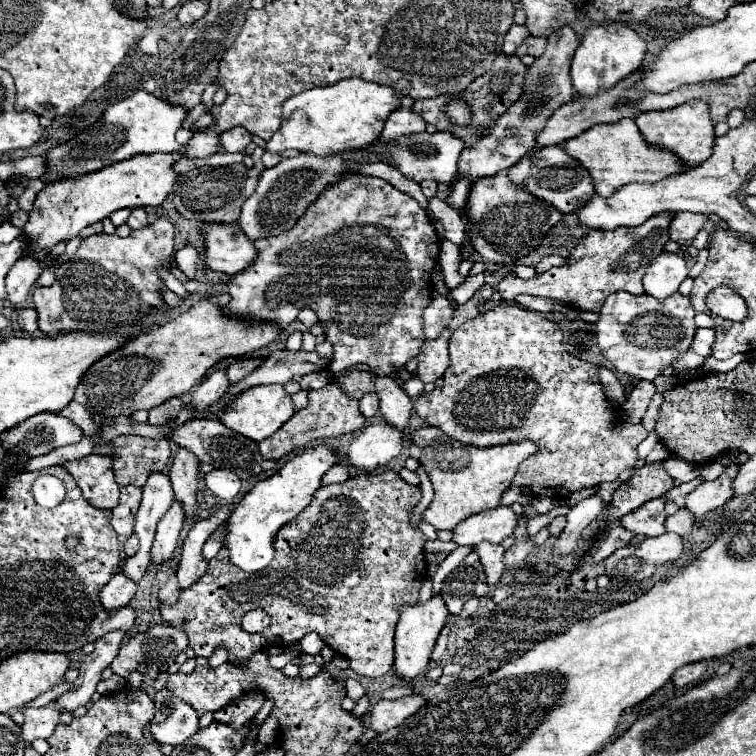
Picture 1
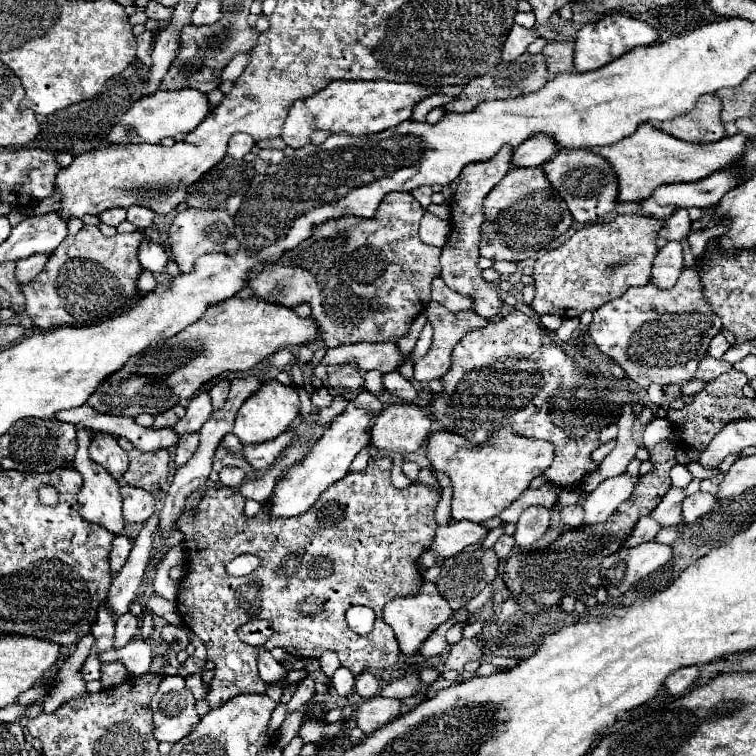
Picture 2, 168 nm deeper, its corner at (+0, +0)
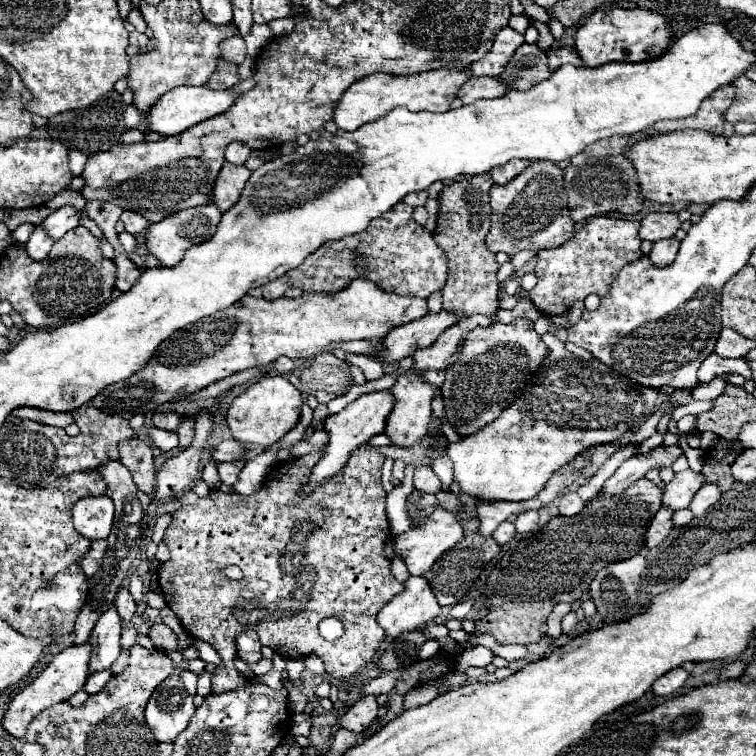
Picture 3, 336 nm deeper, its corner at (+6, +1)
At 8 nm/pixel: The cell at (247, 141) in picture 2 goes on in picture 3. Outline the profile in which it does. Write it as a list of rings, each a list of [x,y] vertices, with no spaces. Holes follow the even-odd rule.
[[[233,142],[233,144],[229,144],[227,150],[225,150],[225,160],[231,162],[231,164],[241,166],[241,164],[245,164],[245,160],[249,158],[249,154],[251,154],[251,148],[249,148],[249,146],[245,146],[245,144],[241,144],[241,142]]]

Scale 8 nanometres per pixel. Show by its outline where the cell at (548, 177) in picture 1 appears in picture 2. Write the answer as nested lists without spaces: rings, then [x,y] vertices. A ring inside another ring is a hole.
[[[561,149],[551,161],[545,161],[541,169],[555,187],[555,191],[567,203],[575,221],[589,223],[613,211],[613,205],[617,201],[617,185],[615,185],[617,179],[611,165],[603,157],[579,149]]]

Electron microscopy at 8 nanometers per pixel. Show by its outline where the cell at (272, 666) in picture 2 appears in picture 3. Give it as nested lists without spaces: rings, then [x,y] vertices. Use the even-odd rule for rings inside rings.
[[[245,630],[237,636],[237,652],[239,652],[239,658],[247,664],[253,664],[253,662],[259,662],[261,660],[261,642],[259,642],[259,636],[257,632],[253,630]]]

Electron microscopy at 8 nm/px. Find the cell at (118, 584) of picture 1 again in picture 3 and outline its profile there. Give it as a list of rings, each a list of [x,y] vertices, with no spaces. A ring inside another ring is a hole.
[[[81,644],[81,646],[69,646],[63,652],[59,652],[49,666],[37,676],[37,680],[33,680],[29,686],[25,686],[9,704],[1,726],[15,738],[23,738],[31,720],[43,712],[45,708],[67,700],[71,694],[79,692],[87,680],[87,662],[91,658],[91,644]]]

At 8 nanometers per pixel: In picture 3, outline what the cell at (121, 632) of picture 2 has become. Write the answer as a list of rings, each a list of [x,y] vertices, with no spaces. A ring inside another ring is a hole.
[[[119,588],[117,598],[115,598],[115,608],[117,608],[121,620],[131,620],[133,614],[137,612],[137,602],[127,588]]]

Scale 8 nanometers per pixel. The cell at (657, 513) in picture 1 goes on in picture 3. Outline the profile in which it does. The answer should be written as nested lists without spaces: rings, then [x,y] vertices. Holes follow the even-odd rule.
[[[683,470],[675,474],[675,478],[667,484],[663,492],[663,504],[671,506],[673,510],[687,508],[695,496],[695,492],[705,484],[705,476],[701,472]]]

